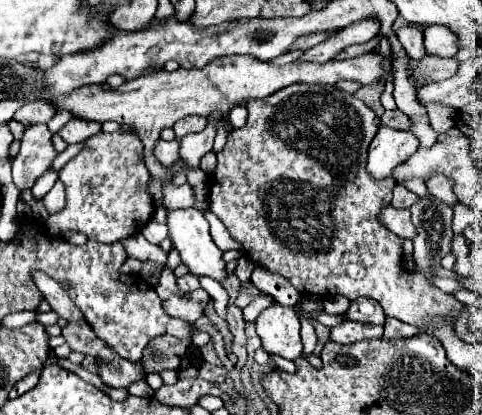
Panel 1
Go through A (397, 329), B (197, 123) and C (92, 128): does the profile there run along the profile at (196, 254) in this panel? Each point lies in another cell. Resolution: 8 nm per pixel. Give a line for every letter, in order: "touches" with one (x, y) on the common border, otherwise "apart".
A: apart
B: apart
C: apart

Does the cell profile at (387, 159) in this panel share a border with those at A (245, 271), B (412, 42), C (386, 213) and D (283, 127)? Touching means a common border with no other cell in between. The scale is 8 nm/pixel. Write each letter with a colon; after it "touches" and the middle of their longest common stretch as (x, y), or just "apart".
A: apart
B: apart
C: apart
D: touches (367, 157)

